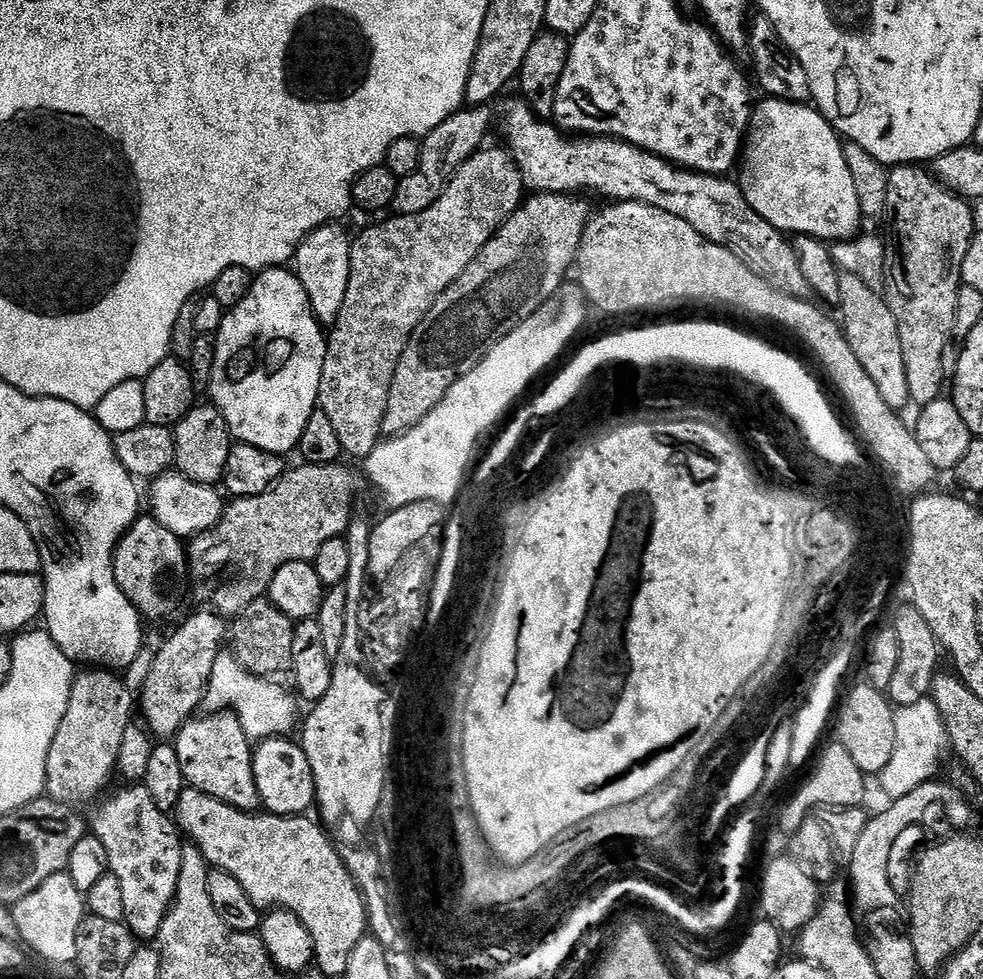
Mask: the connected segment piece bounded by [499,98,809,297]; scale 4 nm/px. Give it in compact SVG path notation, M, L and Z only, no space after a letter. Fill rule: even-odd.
M504 98L499 101L500 104L500 132L504 135L503 143L509 152L512 153L512 159L516 161L518 170L524 179L524 187L528 190L536 192L566 192L569 194L589 194L588 192L597 192L600 196L605 196L608 202L623 202L625 200L638 200L641 204L649 204L658 210L666 210L666 214L674 214L674 218L682 218L682 222L690 222L690 226L694 226L694 230L698 230L698 234L702 234L702 238L706 238L710 242L714 242L718 246L728 248L737 258L746 265L750 270L754 270L754 274L758 274L758 278L762 278L770 286L774 286L780 292L785 292L791 296L807 297L809 295L808 283L806 278L802 278L802 269L798 266L798 258L794 254L789 237L785 233L780 232L774 226L770 226L770 222L766 222L766 218L762 218L750 206L750 202L746 202L746 198L742 194L739 183L735 179L729 178L727 175L711 176L705 172L690 172L687 168L679 167L672 164L668 160L663 160L660 156L655 156L652 152L644 152L640 148L636 148L633 144L628 144L624 140L613 140L610 136L585 136L583 134L565 134L555 123L549 122L547 119L537 116L536 112L530 107L523 98L515 98L516 100L508 100Z

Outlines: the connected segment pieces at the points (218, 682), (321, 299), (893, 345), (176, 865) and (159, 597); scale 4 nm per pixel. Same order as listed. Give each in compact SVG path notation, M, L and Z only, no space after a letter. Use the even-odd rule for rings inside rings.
M221 654L214 662L214 670L208 679L208 687L202 701L208 710L231 710L242 724L242 730L253 742L269 740L271 736L283 736L284 692L271 679L247 672L231 654Z
M333 222L325 228L309 232L294 257L296 276L306 290L306 298L310 298L316 319L324 326L335 324L338 314L342 314L342 302L346 302L346 286L350 286L352 240L340 227L339 223Z
M841 271L840 281L842 298L838 311L846 342L850 342L850 350L854 350L858 362L862 362L862 367L866 369L866 374L870 374L874 386L878 386L886 406L904 410L910 404L910 386L906 386L906 362L902 358L902 338L898 338L898 322L894 318L894 310L890 310L887 299L881 293L866 286L854 274Z
M124 786L117 796L112 796L96 813L90 816L91 835L106 846L108 871L117 878L122 886L123 921L132 935L140 942L152 942L159 937L160 927L172 905L178 886L178 870L182 870L182 833L176 827L173 817L154 806L154 798L142 786Z
M150 514L136 519L116 543L116 550L112 554L112 569L118 586L145 621L153 620L160 624L163 620L175 621L181 615L180 607L184 604L186 581L190 576L186 544L181 537L166 530L162 522Z

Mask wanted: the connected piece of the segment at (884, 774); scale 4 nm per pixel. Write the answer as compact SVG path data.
M924 697L911 706L896 708L894 728L895 751L886 769L879 774L881 784L892 801L905 797L918 786L931 781L950 748L945 724L931 697Z

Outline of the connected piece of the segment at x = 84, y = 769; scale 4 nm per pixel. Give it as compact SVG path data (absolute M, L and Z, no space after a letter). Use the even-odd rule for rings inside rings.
M84 670L75 677L70 690L70 702L66 706L66 714L58 726L58 734L54 734L54 742L50 742L50 754L46 758L46 782L44 787L51 799L81 806L88 804L100 788L111 782L116 772L118 754L122 746L122 734L126 734L126 726L134 716L134 696L128 693L128 688L119 680L112 670Z

